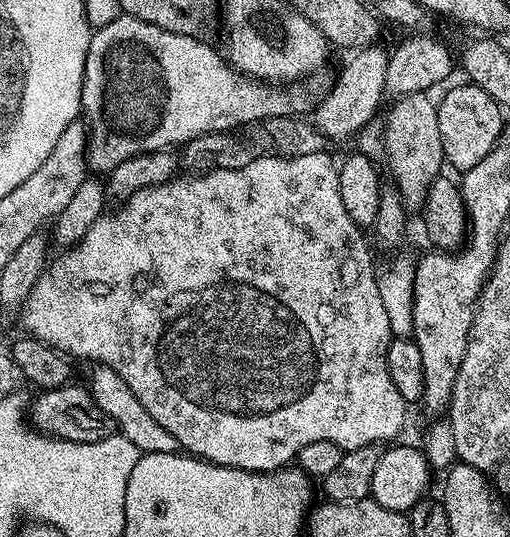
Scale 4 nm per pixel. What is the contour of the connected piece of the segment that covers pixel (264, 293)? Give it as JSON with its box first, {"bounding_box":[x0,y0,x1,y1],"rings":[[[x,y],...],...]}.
{"bounding_box":[19,149,407,473],"rings":[[[318,149],[315,153],[307,153],[301,157],[264,154],[259,156],[258,159],[251,160],[249,164],[246,162],[244,165],[218,167],[216,171],[189,173],[186,174],[186,179],[174,177],[167,183],[160,183],[157,187],[139,189],[131,198],[116,208],[117,212],[114,215],[109,215],[110,213],[100,215],[95,221],[95,225],[91,225],[91,229],[87,229],[87,233],[74,247],[68,248],[64,253],[61,253],[57,260],[54,258],[46,266],[22,304],[19,316],[21,315],[23,325],[28,330],[26,332],[32,338],[40,340],[41,343],[47,344],[60,354],[69,357],[74,355],[77,359],[90,359],[90,364],[104,365],[115,369],[115,373],[119,373],[119,377],[123,377],[123,381],[127,381],[131,393],[135,393],[135,397],[139,397],[143,409],[147,409],[147,413],[151,413],[151,417],[155,417],[155,421],[159,421],[159,425],[163,425],[163,429],[167,429],[167,433],[171,433],[171,437],[175,437],[178,444],[188,454],[210,463],[218,463],[224,467],[238,467],[244,471],[272,473],[292,464],[297,458],[299,449],[303,449],[303,445],[311,445],[315,441],[331,441],[335,445],[339,445],[342,452],[346,452],[354,451],[360,447],[385,445],[396,440],[393,438],[405,427],[407,404],[403,401],[403,397],[399,397],[399,389],[395,389],[395,385],[391,381],[391,373],[387,373],[385,354],[391,338],[387,309],[383,306],[383,297],[379,297],[379,275],[376,270],[373,272],[373,251],[369,248],[368,241],[365,240],[366,232],[358,227],[355,221],[351,221],[347,209],[343,206],[343,197],[339,194],[338,164],[335,159],[333,163],[332,157],[325,152],[325,149]]]}

